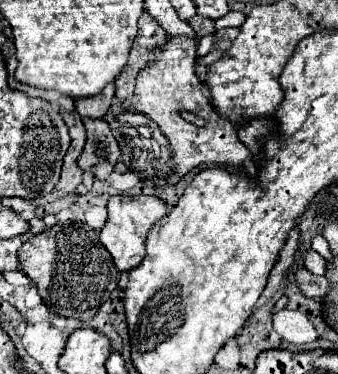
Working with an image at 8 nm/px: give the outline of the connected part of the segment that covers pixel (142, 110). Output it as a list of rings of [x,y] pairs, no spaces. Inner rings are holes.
[[[168,40],[162,54],[140,72],[132,100],[124,100],[124,104],[114,100],[104,120],[112,128],[126,168],[154,188],[174,186],[190,170],[204,164],[242,170],[250,156],[248,148],[236,136],[234,124],[212,108],[210,98],[196,76],[196,44],[192,44],[192,40]],[[182,112],[192,112],[204,120],[204,126],[184,120]],[[154,128],[164,134],[168,140],[166,146],[154,138]]]

